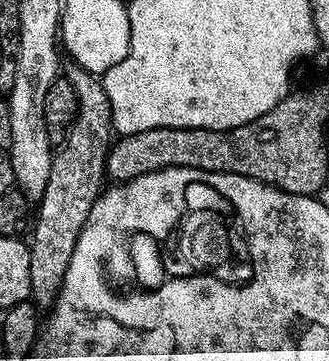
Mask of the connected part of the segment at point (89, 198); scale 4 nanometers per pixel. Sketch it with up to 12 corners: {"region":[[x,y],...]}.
{"region":[[64,68],[78,109],[52,156],[28,244],[32,300],[58,295],[105,181],[102,80]]}

